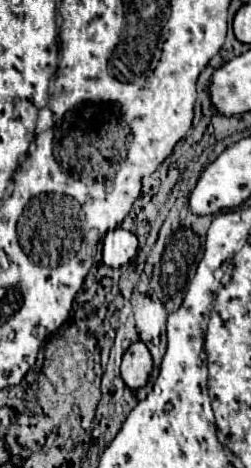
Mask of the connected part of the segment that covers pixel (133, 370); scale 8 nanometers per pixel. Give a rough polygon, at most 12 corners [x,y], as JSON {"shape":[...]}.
{"shape":[[134,342],[122,358],[122,380],[138,390],[148,384],[152,356]]}

